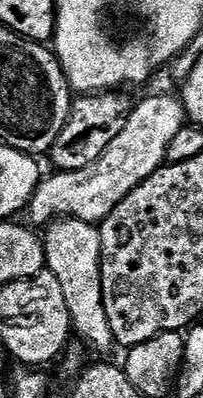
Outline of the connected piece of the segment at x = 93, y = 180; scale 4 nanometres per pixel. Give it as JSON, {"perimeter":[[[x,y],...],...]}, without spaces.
{"perimeter":[[[157,94],[154,98],[138,101],[129,114],[123,132],[111,140],[107,152],[103,152],[95,164],[87,164],[87,168],[78,170],[50,173],[50,178],[38,184],[33,199],[27,202],[28,221],[37,228],[44,228],[50,222],[62,218],[78,218],[100,224],[132,190],[147,180],[147,176],[166,165],[167,148],[175,138],[175,132],[179,132],[186,122],[180,97]]]}

